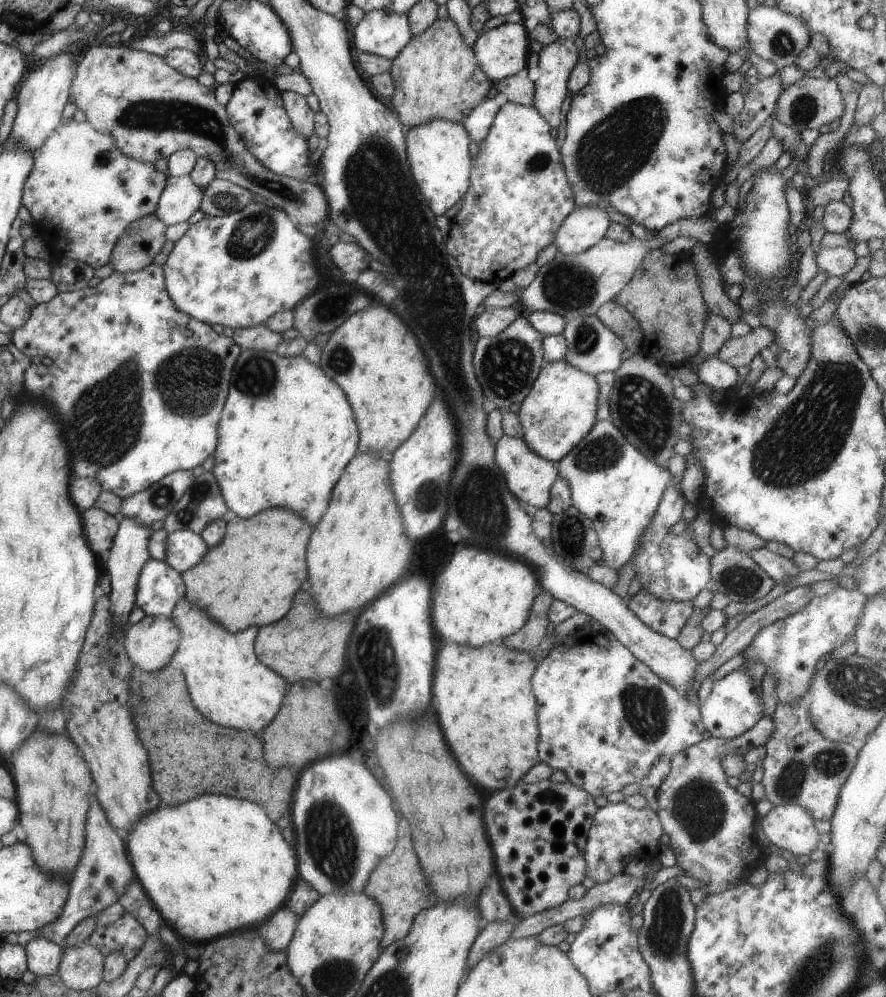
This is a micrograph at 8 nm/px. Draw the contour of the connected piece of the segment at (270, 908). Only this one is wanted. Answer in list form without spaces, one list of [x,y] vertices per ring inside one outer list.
[[[208,793],[176,808],[162,803],[136,822],[124,837],[135,877],[142,883],[161,920],[184,942],[204,946],[219,936],[258,927],[276,909],[285,906],[299,874],[297,852],[288,846],[282,831],[259,804]]]

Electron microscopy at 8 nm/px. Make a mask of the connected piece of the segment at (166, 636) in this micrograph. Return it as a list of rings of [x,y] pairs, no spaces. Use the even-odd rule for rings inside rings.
[[[145,615],[139,622],[127,627],[124,636],[124,652],[128,660],[144,672],[154,672],[170,665],[172,656],[180,644],[180,632],[173,620],[164,616]]]

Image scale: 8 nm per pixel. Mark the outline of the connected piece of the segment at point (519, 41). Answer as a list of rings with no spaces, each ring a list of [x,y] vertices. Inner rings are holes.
[[[504,22],[498,28],[480,34],[474,42],[473,50],[477,64],[495,84],[528,68],[529,55],[532,52],[529,28],[523,22]]]

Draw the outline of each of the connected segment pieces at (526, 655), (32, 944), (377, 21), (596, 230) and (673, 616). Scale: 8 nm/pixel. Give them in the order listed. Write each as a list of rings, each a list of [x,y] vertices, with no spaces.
[[[500,641],[486,643],[480,648],[446,644],[436,654],[432,710],[438,714],[446,742],[472,784],[480,788],[504,788],[508,784],[518,784],[521,776],[540,762],[537,700],[531,683],[536,669],[537,662],[529,652],[510,650]]]
[[[34,938],[26,944],[27,970],[40,976],[54,975],[62,960],[62,945],[50,942],[46,938]]]
[[[368,12],[354,26],[354,46],[360,52],[394,60],[412,40],[407,14]]]
[[[576,205],[556,233],[558,251],[567,255],[581,253],[605,237],[611,222],[602,207]]]
[[[640,589],[627,604],[638,618],[658,634],[677,640],[693,612],[693,602],[666,602]]]

